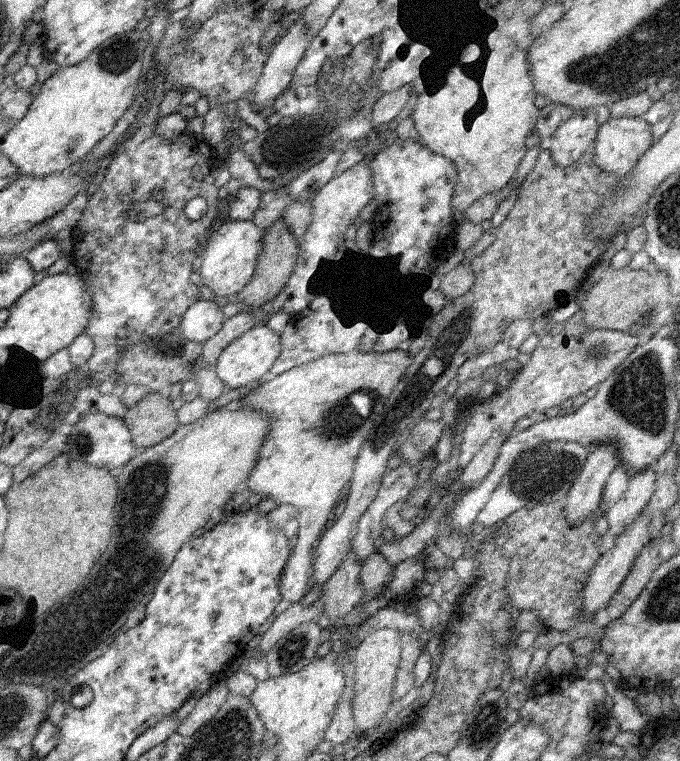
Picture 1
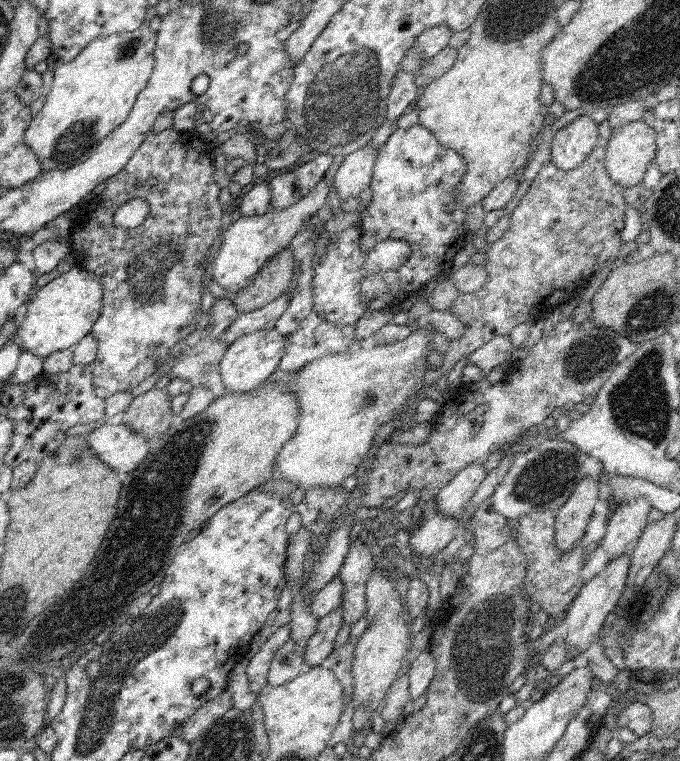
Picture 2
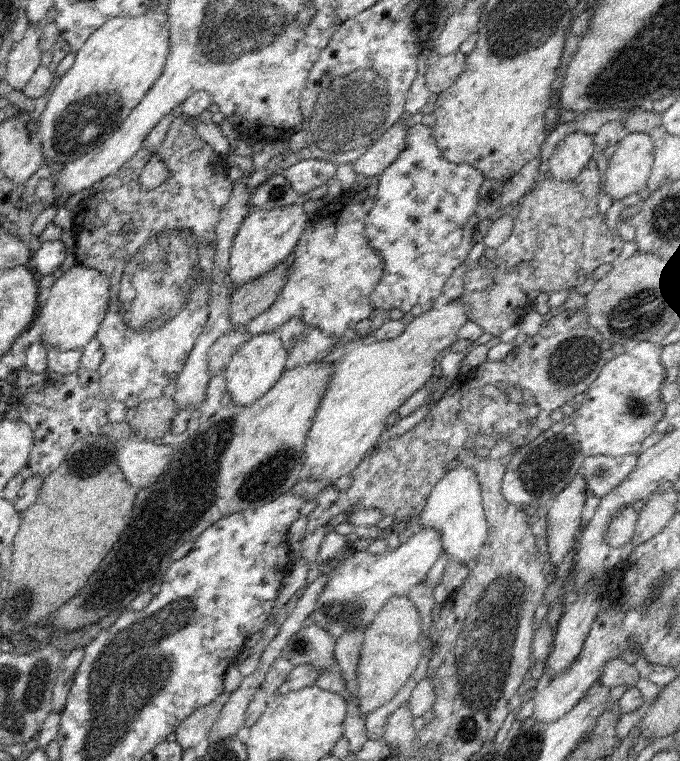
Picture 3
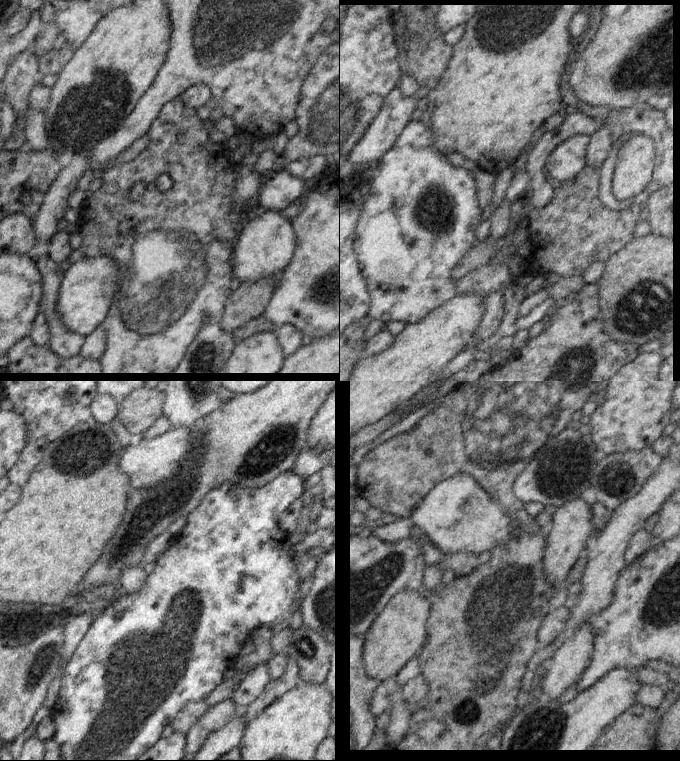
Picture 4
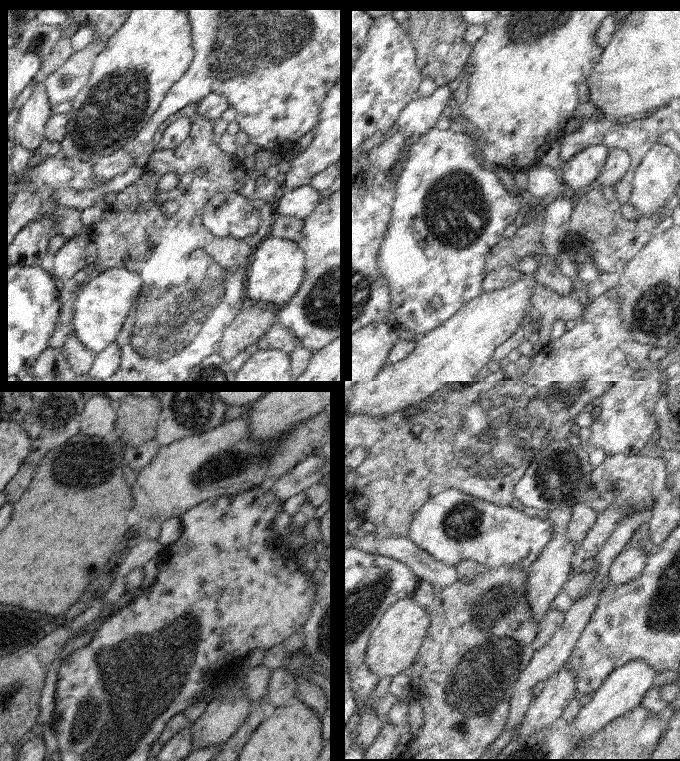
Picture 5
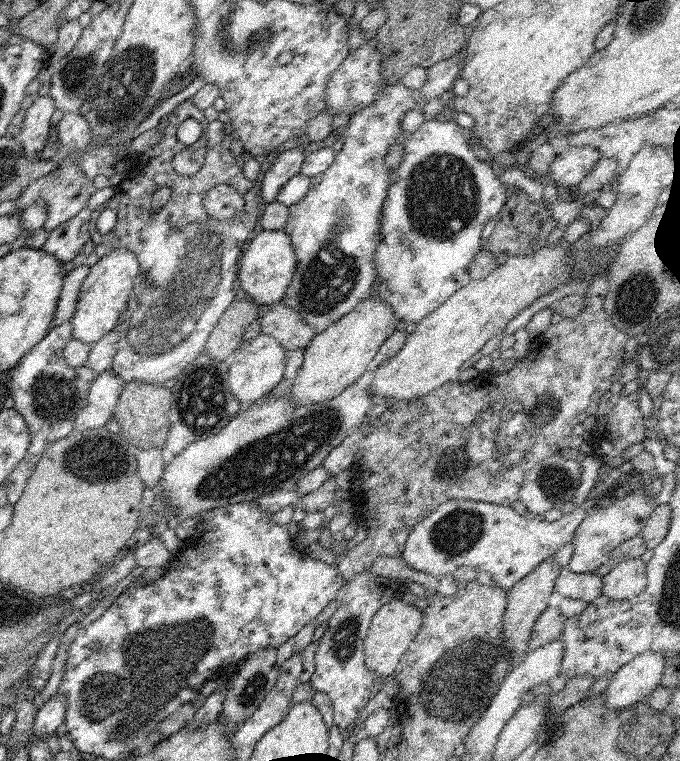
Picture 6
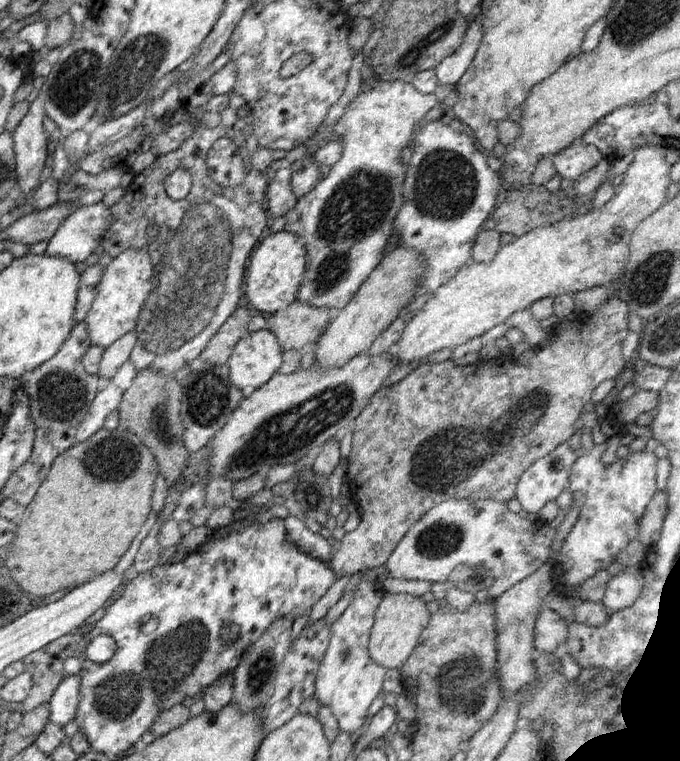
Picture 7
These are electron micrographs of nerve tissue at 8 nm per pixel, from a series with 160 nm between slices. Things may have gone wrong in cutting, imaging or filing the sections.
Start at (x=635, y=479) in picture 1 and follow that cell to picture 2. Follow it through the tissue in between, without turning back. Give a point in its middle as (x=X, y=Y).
(x=626, y=524)

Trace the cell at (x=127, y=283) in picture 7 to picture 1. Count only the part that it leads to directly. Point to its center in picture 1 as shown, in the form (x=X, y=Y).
(x=54, y=314)

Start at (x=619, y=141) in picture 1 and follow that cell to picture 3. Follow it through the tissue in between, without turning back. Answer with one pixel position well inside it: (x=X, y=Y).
(x=629, y=170)

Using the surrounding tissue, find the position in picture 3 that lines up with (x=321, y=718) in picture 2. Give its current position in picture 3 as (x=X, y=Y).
(x=321, y=726)

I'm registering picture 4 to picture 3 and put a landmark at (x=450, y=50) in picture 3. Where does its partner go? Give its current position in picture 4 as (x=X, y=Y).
(x=433, y=45)

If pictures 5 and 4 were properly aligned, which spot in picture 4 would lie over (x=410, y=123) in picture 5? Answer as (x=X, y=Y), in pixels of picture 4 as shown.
(x=391, y=117)

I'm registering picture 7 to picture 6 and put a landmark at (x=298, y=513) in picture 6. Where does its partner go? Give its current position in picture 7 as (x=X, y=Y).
(x=295, y=493)

